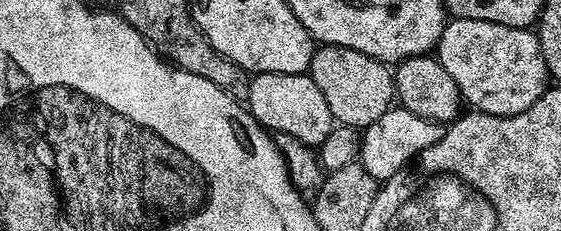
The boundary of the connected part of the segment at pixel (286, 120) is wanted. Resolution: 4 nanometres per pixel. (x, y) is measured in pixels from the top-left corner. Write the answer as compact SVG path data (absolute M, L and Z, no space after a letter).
M260 71L252 74L250 81L245 106L268 132L289 133L289 137L297 137L297 141L305 141L305 145L314 148L318 148L325 137L329 137L333 126L329 105L325 105L325 97L321 97L321 89L313 85L310 74Z

